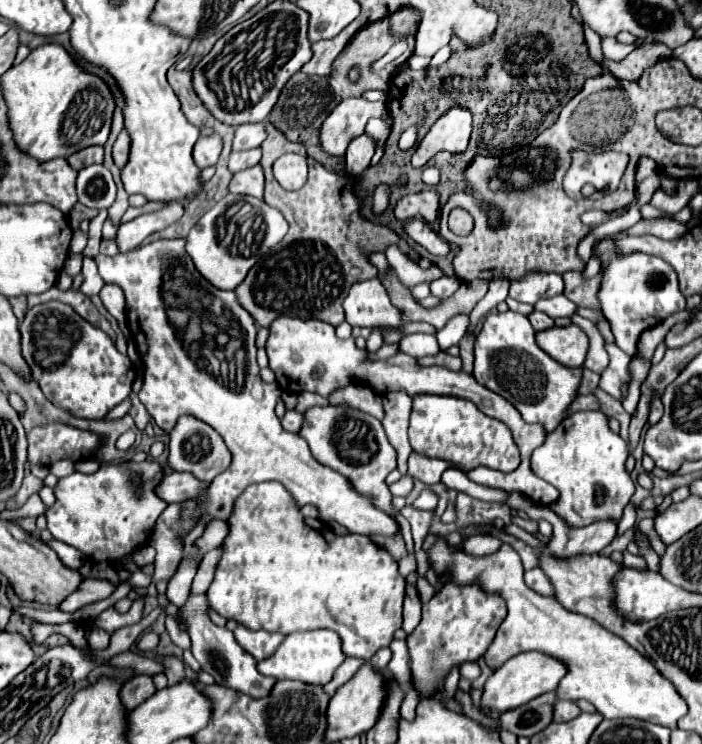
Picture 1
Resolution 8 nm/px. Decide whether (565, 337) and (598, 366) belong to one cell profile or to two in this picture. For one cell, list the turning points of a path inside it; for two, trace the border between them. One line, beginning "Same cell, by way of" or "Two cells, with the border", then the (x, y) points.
Two cells, with the border (573, 323), (575, 323), (577, 326), (580, 326), (588, 334), (588, 337), (590, 338), (589, 351), (584, 363), (584, 367)

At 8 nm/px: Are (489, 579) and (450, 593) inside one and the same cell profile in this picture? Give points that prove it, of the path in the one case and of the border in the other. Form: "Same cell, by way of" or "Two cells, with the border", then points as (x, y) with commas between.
Two cells, with the border (444, 580), (460, 583), (460, 585), (478, 582), (487, 592), (496, 592), (497, 594), (500, 594), (501, 598), (505, 600), (507, 605), (506, 615)

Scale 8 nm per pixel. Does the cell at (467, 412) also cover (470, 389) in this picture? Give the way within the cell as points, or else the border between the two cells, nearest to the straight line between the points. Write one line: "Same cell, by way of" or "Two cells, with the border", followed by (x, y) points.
Two cells, with the border (415, 397), (417, 394), (436, 394), (456, 396), (457, 398), (470, 400), (487, 416), (504, 422), (511, 429), (515, 440)

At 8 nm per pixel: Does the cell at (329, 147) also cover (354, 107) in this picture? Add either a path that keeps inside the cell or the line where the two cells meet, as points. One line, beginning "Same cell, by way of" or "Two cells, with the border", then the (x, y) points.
Same cell, by way of (342, 115)

